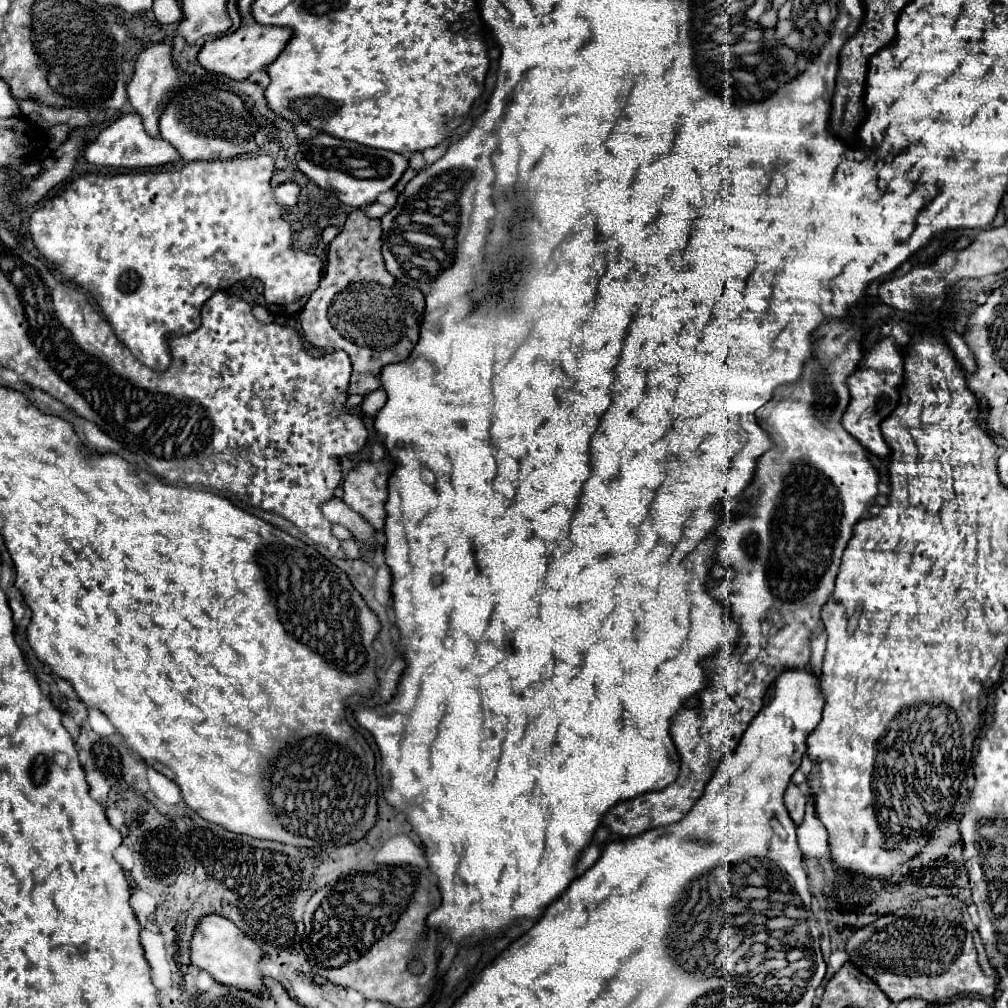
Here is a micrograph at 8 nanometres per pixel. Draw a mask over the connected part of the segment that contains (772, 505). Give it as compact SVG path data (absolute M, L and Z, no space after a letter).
M842 319L820 323L812 335L812 357L804 363L800 379L794 385L778 387L772 401L756 411L756 423L770 435L772 449L758 457L752 483L742 493L746 513L740 513L740 517L732 521L724 521L718 527L716 559L724 567L732 569L736 577L710 579L708 591L712 597L720 599L726 605L728 613L732 615L732 623L736 623L742 633L742 641L738 641L733 649L720 649L723 661L720 661L720 655L704 659L702 665L710 677L708 685L698 693L700 705L694 709L680 709L672 717L670 737L682 759L676 781L660 791L648 791L634 799L620 801L602 817L602 823L620 837L634 837L652 827L680 821L704 793L704 787L712 777L712 765L722 763L722 759L738 747L738 741L744 735L746 727L762 709L764 693L770 683L782 671L796 665L806 665L810 661L808 637L814 633L814 627L820 621L818 613L822 605L834 591L842 551L850 541L854 523L868 515L866 505L870 503L872 507L878 495L880 477L868 461L866 449L840 425L842 413L850 401L846 379L848 375L852 375L856 363L862 357L860 331L852 321Z

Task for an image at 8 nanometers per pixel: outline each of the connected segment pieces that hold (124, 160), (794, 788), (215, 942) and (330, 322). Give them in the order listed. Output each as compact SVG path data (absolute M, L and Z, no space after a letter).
M130 113L120 117L116 123L106 127L88 147L84 147L84 157L88 163L94 165L110 165L110 167L128 167L128 169L138 169L138 167L162 167L168 163L180 161L180 153L164 139L152 139L146 135L142 127L142 119L138 113Z
M790 783L790 785L788 785L788 789L786 789L784 799L786 799L786 809L788 809L788 813L790 813L792 821L794 821L796 825L800 825L800 823L802 823L802 819L804 819L806 803L808 803L808 799L806 799L804 791L802 791L798 785Z
M204 915L196 923L196 929L192 933L190 941L190 959L196 967L208 971L216 981L228 985L228 987L246 987L250 991L262 991L262 971L260 971L260 959L262 949L248 939L246 933L242 933L230 919L222 915Z
M356 209L342 233L330 243L328 261L324 267L324 275L320 279L320 287L312 293L306 307L300 313L304 339L316 347L336 347L350 355L352 359L352 379L350 379L350 395L368 395L380 387L380 371L384 365L404 361L410 351L418 343L418 317L422 319L424 295L418 289L402 285L392 279L392 275L384 267L382 257L382 227L380 219L370 219L362 209Z

